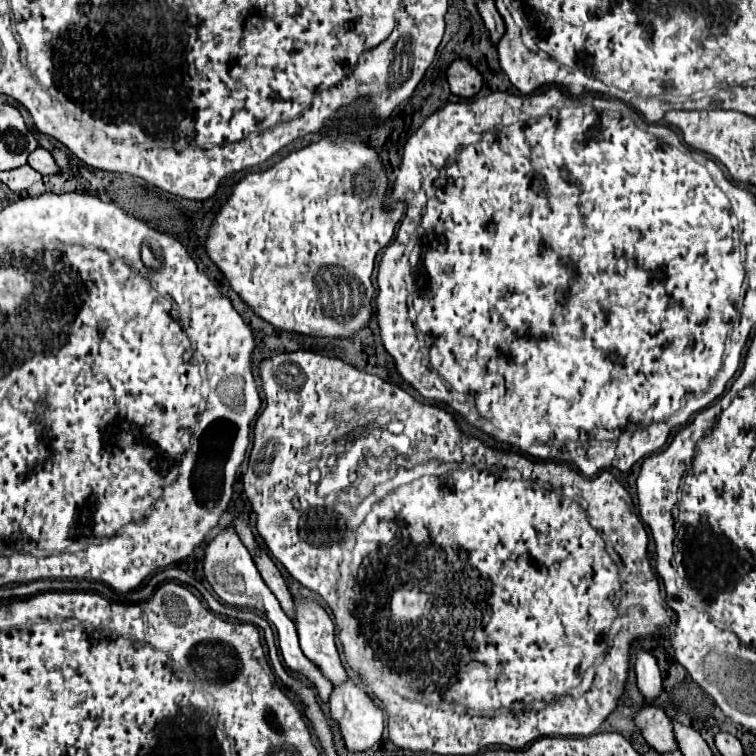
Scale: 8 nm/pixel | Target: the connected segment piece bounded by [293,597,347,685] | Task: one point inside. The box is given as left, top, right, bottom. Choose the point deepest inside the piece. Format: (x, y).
(316, 631)

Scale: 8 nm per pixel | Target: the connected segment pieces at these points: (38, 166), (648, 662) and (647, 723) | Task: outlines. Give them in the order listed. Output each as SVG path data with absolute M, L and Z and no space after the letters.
M37 147L29 155L29 165L35 171L39 171L41 175L51 175L51 173L57 173L59 171L57 165L55 165L55 161L53 161L53 157L51 157L51 153L47 149L43 149L43 147Z
M645 649L635 651L635 673L637 673L637 687L645 695L647 701L653 701L661 693L661 673L657 661Z
M643 703L635 713L635 725L639 727L643 739L657 751L673 751L677 749L677 741L673 737L673 727L665 711L653 703Z

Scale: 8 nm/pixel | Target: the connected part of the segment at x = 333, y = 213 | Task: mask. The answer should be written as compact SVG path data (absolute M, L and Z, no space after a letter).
M325 135L317 140L317 143L311 143L305 149L299 149L277 160L277 165L273 165L266 171L248 173L239 183L235 183L229 189L232 189L231 197L221 202L221 211L209 231L207 255L223 271L231 289L237 291L241 295L241 299L261 319L269 321L271 325L275 325L277 329L283 329L283 331L295 331L295 333L305 333L305 335L313 335L313 337L349 337L355 331L359 331L371 317L371 301L375 295L371 275L373 275L373 267L375 267L375 257L377 257L379 249L383 249L391 241L395 225L401 219L399 209L391 209L391 211L383 209L383 197L387 195L387 175L383 171L383 163L381 163L377 151L369 149L357 135L341 135L341 137Z

